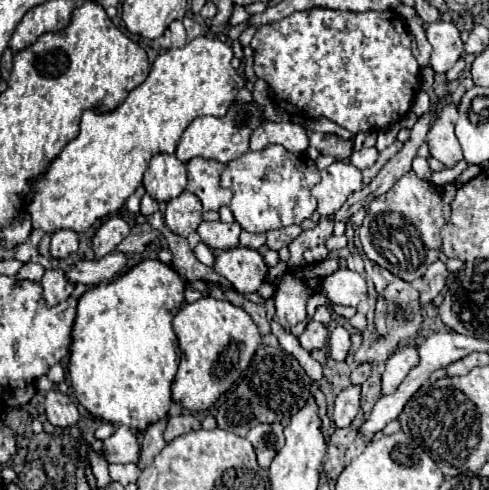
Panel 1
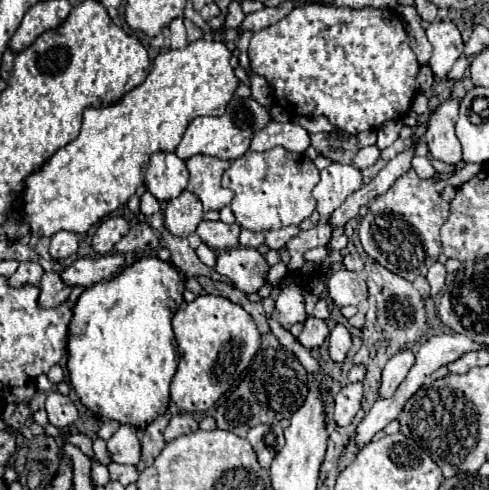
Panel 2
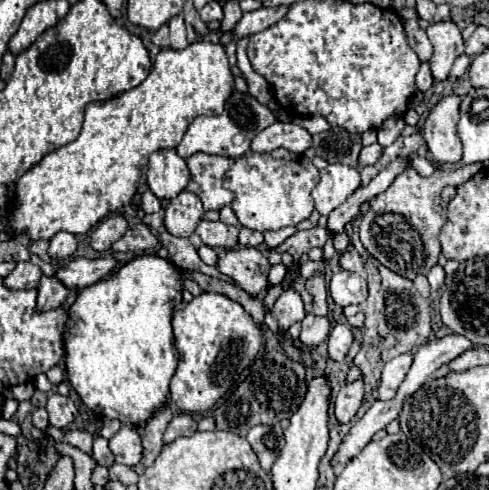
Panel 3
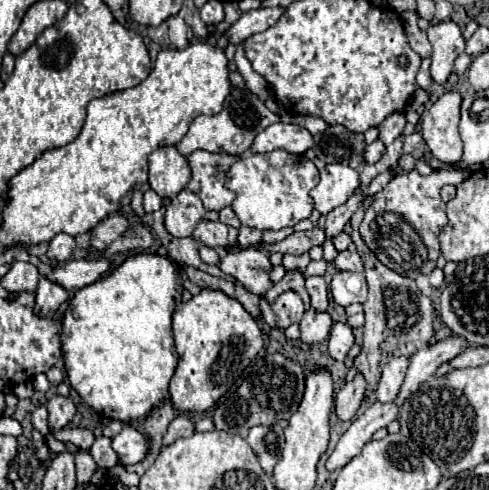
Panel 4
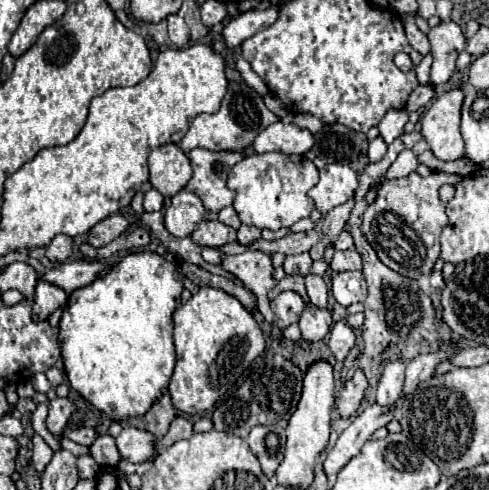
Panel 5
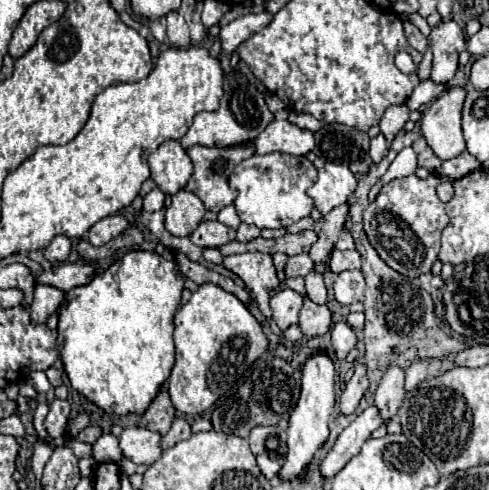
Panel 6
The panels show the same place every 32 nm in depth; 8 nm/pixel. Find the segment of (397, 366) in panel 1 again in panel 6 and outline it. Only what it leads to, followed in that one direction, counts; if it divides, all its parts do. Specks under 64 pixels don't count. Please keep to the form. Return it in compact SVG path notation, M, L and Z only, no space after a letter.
M392 366L384 374L374 394L374 406L378 408L378 414L384 420L384 426L396 416L402 400L404 400L404 370L398 366Z

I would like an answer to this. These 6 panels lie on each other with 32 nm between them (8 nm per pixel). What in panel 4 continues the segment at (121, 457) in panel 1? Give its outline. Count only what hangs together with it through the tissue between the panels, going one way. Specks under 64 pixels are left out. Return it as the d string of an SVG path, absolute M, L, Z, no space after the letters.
M126 424L122 428L122 432L116 438L112 438L112 446L114 446L114 450L116 450L116 454L118 454L122 464L138 464L150 452L146 434L138 432L130 424Z

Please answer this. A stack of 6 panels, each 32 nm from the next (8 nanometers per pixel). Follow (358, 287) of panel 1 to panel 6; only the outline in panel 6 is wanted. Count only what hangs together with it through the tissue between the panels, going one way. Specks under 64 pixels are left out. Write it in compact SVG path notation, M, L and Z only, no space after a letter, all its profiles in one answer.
M346 270L336 276L334 282L334 294L340 304L352 304L352 302L362 302L364 300L364 278L360 270Z

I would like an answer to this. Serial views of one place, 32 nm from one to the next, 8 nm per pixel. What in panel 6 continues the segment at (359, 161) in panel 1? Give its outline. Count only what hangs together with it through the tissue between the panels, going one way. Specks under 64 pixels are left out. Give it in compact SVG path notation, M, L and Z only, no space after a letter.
M378 134L376 138L372 138L372 142L370 142L370 156L372 156L372 160L376 164L388 154L388 150L390 150L390 142L384 138L384 134Z

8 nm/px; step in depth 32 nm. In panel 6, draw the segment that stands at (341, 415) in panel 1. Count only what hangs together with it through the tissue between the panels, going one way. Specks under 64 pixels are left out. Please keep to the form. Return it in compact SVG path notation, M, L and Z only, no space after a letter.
M358 360L358 364L354 366L354 376L350 378L350 382L346 382L342 396L340 396L340 412L342 414L352 414L360 402L360 398L364 396L364 392L368 390L368 378L366 378L366 364Z

